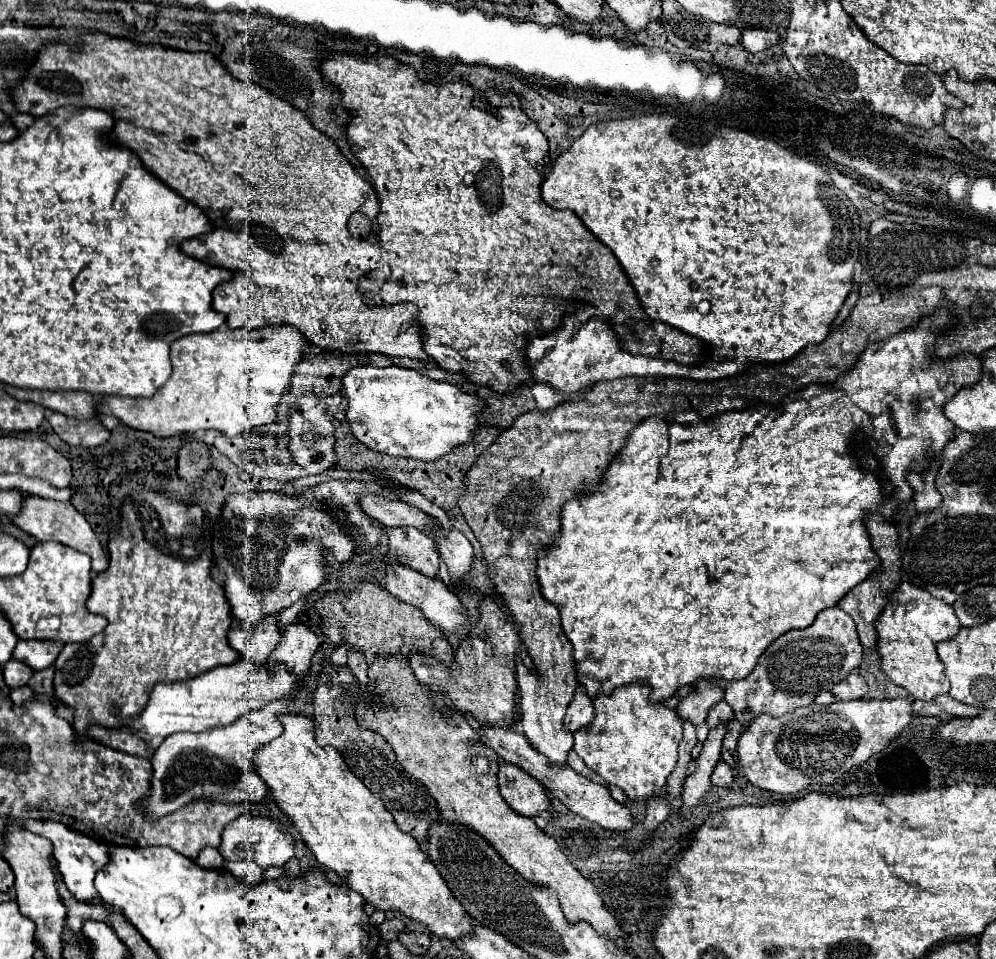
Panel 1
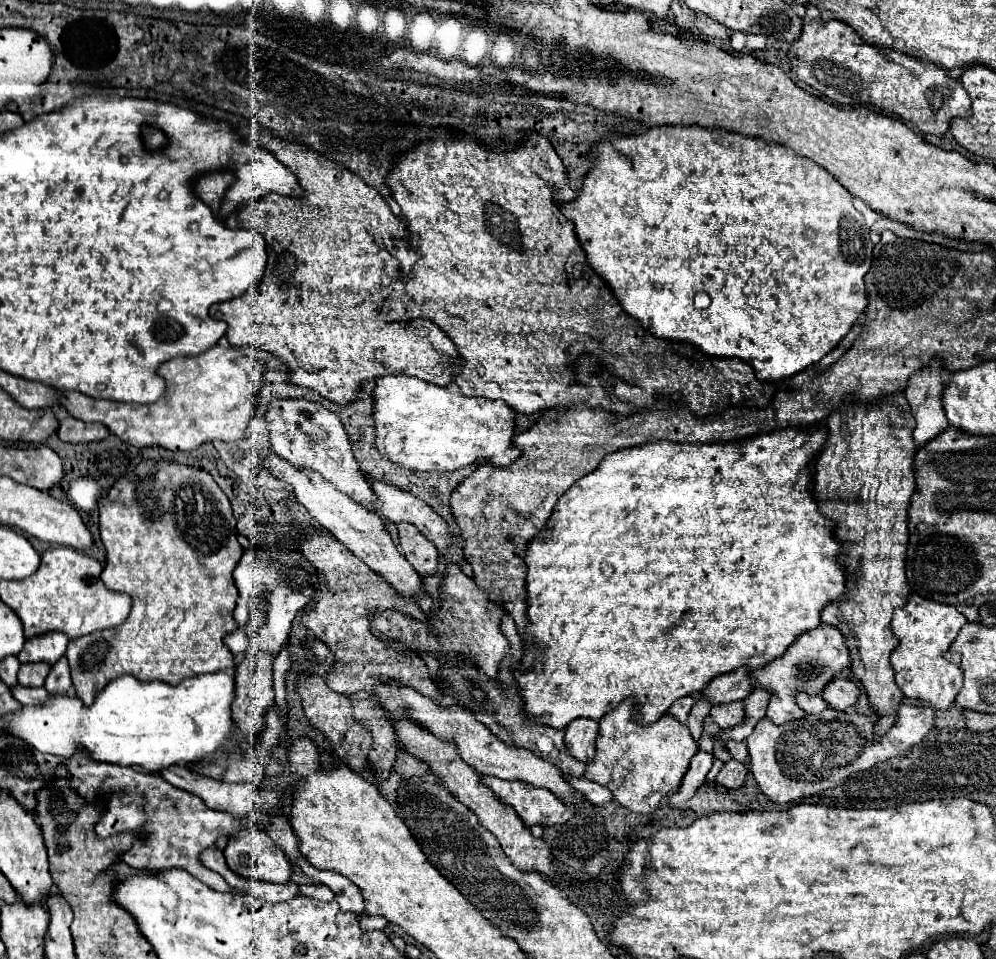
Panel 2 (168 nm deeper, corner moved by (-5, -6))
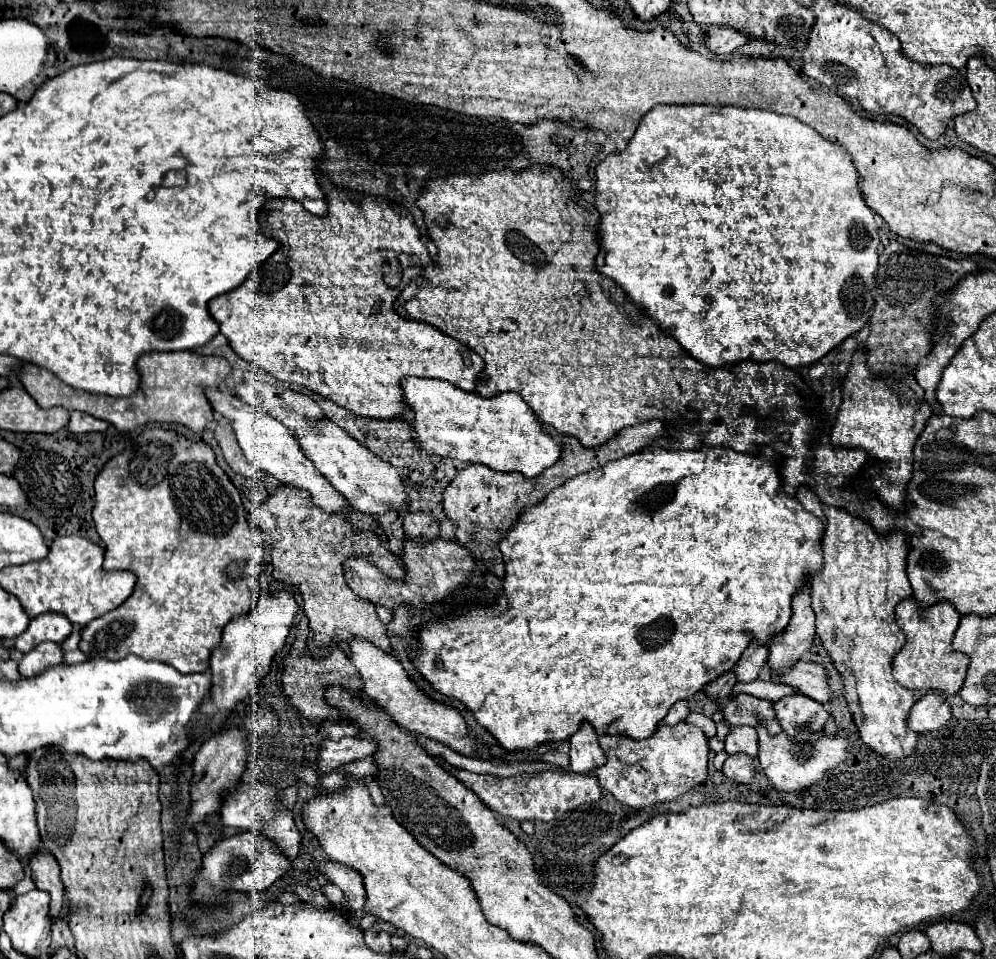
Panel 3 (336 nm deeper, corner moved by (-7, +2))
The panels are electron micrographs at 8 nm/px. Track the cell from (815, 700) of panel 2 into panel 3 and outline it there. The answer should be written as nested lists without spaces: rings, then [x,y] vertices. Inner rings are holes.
[[[754,680],[754,682],[738,682],[732,688],[732,696],[738,696],[740,692],[752,694],[756,698],[764,698],[770,702],[778,702],[780,698],[788,696],[788,694],[796,694],[796,690],[792,690],[790,686],[778,686],[778,682],[772,680]]]

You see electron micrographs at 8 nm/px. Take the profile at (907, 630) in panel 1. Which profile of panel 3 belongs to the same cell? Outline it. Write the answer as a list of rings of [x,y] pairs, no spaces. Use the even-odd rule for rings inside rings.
[[[906,598],[896,606],[896,622],[906,634],[906,644],[894,656],[892,672],[900,686],[908,690],[942,692],[944,696],[954,696],[960,692],[966,678],[966,656],[952,648],[952,638],[958,628],[960,616],[948,602],[938,602],[928,610],[920,610],[914,598]]]

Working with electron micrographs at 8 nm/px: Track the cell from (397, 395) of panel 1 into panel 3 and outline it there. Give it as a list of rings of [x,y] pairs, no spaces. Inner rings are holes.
[[[404,378],[402,390],[414,414],[410,426],[426,452],[484,464],[496,472],[520,472],[524,478],[538,476],[556,464],[562,454],[562,442],[536,418],[534,410],[516,392],[482,398],[450,382],[430,378]]]

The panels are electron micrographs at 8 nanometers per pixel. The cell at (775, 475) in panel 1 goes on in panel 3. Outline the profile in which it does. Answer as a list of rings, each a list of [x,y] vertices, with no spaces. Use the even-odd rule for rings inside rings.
[[[652,446],[628,458],[608,462],[608,466],[600,470],[570,478],[560,488],[554,488],[542,502],[526,506],[512,530],[500,540],[498,546],[506,568],[502,594],[488,608],[468,604],[462,606],[456,616],[430,622],[414,632],[416,642],[408,650],[412,664],[436,692],[460,700],[506,752],[534,750],[546,742],[562,742],[570,738],[582,722],[592,724],[598,736],[618,734],[636,740],[652,736],[674,702],[688,700],[720,674],[732,670],[752,640],[766,644],[774,634],[782,632],[792,616],[790,602],[796,588],[806,582],[806,576],[822,568],[820,536],[824,526],[820,526],[814,514],[806,514],[796,498],[784,494],[778,474],[778,462],[782,458],[768,450],[764,452],[764,456],[748,456],[728,448],[664,450]]]

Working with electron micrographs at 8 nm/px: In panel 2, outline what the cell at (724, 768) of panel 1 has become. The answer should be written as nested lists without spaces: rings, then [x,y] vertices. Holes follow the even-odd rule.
[[[730,760],[730,762],[724,764],[720,774],[716,776],[716,782],[726,786],[726,788],[740,788],[746,780],[746,774],[748,774],[748,770],[744,768],[744,764],[740,764],[736,760]]]

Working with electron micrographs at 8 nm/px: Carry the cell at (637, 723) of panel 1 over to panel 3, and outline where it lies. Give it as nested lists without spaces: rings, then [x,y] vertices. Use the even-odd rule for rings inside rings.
[[[680,722],[676,726],[662,724],[658,726],[656,734],[646,740],[632,740],[628,736],[600,736],[600,746],[608,758],[608,762],[600,768],[596,768],[596,776],[600,780],[600,786],[608,790],[618,802],[630,806],[630,808],[646,808],[656,802],[670,802],[676,800],[680,794],[688,792],[694,786],[700,786],[708,780],[708,738],[704,732],[696,726],[690,726],[686,722]]]

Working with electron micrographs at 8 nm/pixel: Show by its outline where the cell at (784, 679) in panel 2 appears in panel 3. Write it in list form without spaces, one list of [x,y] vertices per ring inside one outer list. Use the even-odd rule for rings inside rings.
[[[786,696],[774,704],[774,710],[786,734],[798,734],[802,728],[820,732],[830,718],[828,710],[820,702],[812,702],[804,696]]]

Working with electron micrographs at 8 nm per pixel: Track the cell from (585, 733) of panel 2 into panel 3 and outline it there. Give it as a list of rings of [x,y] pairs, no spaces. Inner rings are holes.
[[[584,722],[584,726],[570,738],[570,770],[590,772],[602,764],[606,764],[606,754],[598,744],[596,732]]]

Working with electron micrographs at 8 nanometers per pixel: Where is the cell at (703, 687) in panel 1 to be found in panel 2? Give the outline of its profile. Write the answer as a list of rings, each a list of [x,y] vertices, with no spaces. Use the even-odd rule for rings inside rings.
[[[736,670],[732,674],[716,676],[710,680],[706,690],[700,692],[702,698],[706,698],[710,704],[726,704],[744,700],[752,690],[752,682],[748,678],[748,670]]]

